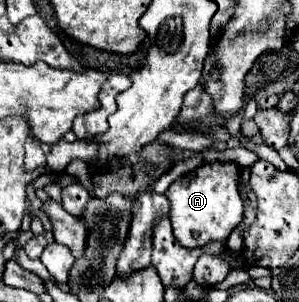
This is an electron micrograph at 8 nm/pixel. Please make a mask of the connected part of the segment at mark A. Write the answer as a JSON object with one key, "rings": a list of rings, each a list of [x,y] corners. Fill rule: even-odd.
{"rings":[[[204,163],[198,169],[176,179],[166,197],[170,201],[170,221],[174,235],[182,247],[196,249],[212,241],[224,243],[232,229],[242,221],[242,199],[238,195],[238,165],[234,163]]]}

